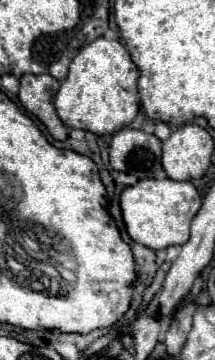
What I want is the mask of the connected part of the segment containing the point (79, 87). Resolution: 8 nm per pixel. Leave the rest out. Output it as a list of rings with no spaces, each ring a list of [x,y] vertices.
[[[98,37],[72,59],[68,77],[62,81],[54,97],[58,117],[68,127],[78,127],[96,135],[112,135],[114,131],[130,125],[138,115],[138,77],[140,71],[130,59],[126,47],[118,39]]]

